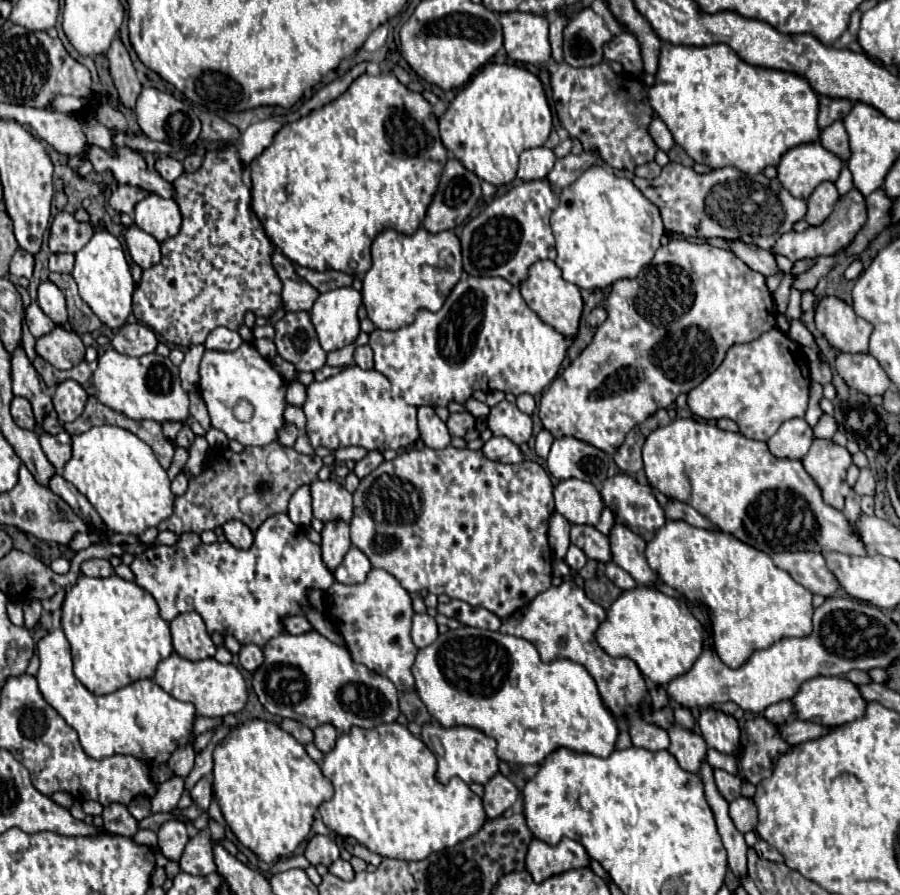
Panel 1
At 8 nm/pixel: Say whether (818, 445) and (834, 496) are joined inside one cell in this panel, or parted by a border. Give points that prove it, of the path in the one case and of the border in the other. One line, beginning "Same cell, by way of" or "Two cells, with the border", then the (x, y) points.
Same cell, by way of (833, 469)

